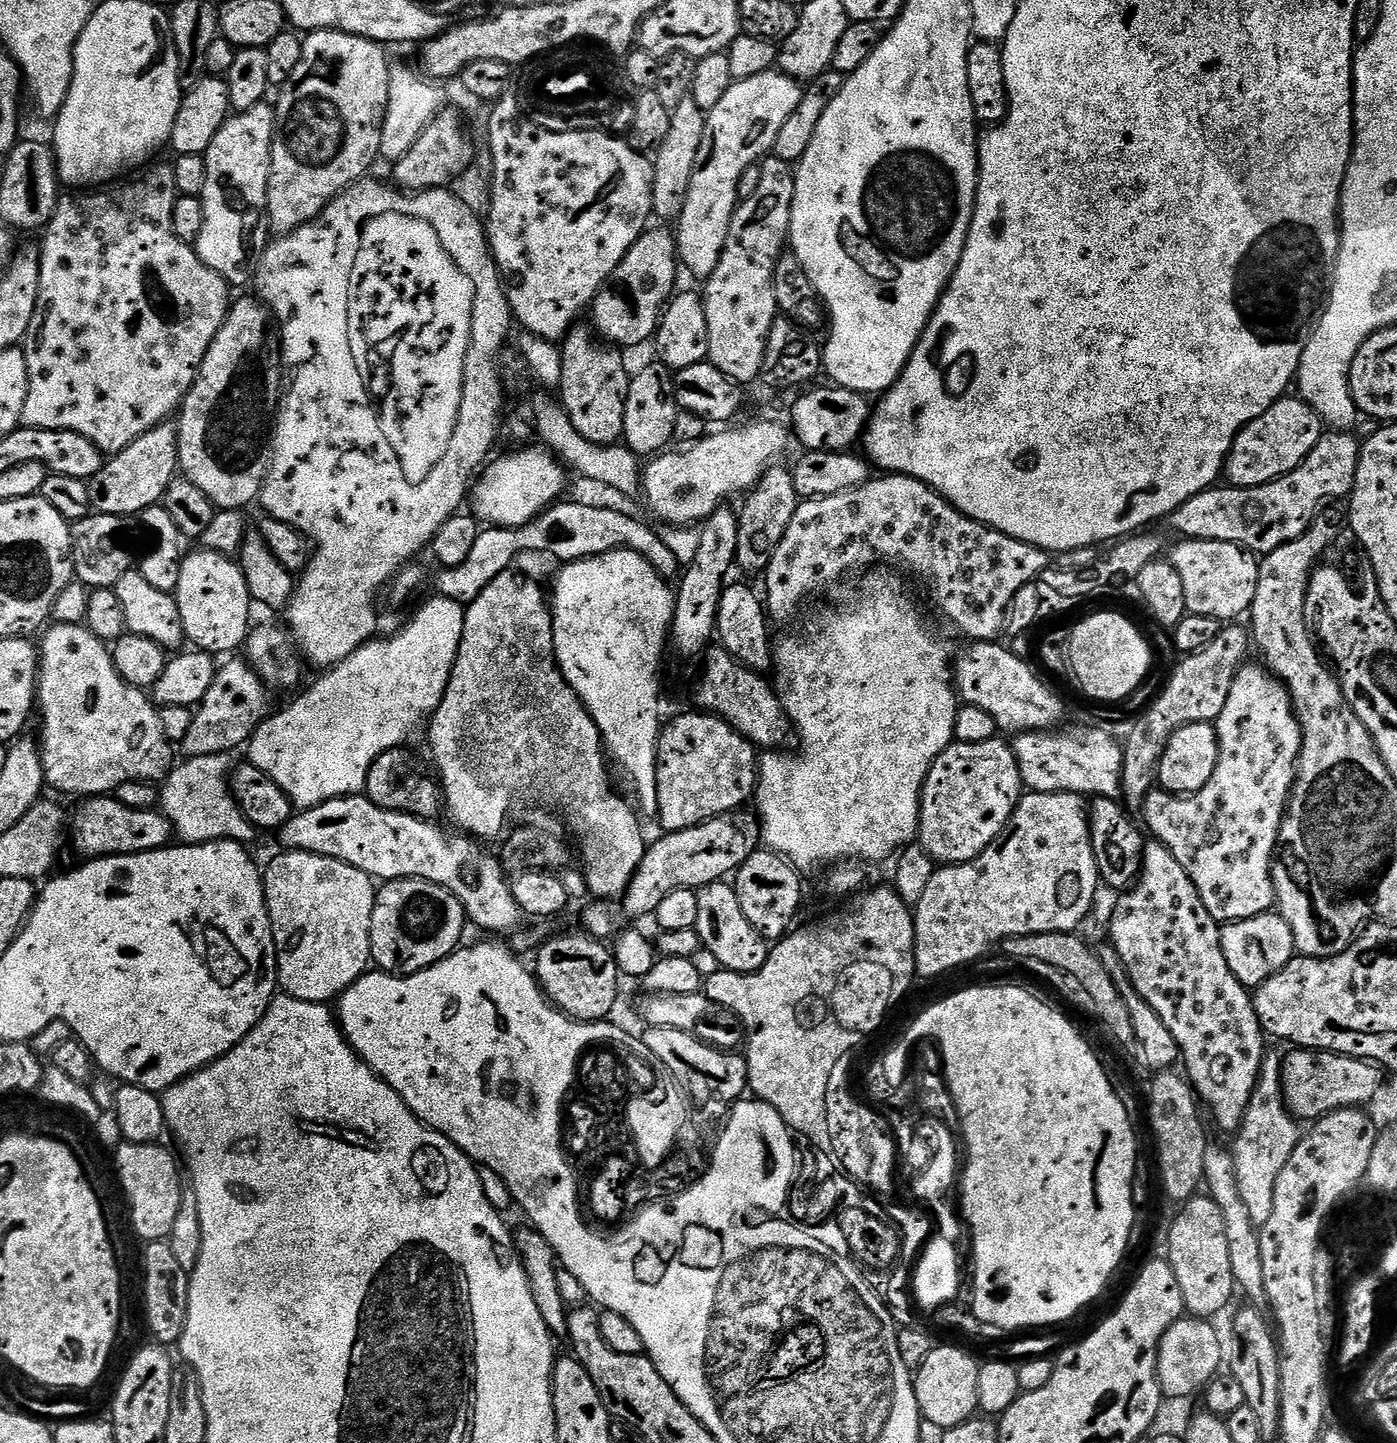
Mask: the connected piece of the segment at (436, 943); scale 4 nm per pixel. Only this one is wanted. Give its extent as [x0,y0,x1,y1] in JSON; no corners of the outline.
[370,878,466,976]

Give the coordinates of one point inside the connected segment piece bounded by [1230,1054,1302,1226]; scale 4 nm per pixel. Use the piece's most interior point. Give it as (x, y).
(1268, 1134)

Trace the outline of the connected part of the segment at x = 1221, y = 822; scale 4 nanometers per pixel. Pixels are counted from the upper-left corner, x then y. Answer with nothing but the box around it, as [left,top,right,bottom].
[1142,662,1304,922]

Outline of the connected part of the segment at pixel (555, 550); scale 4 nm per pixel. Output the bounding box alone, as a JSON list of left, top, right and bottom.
[436,499,678,606]

